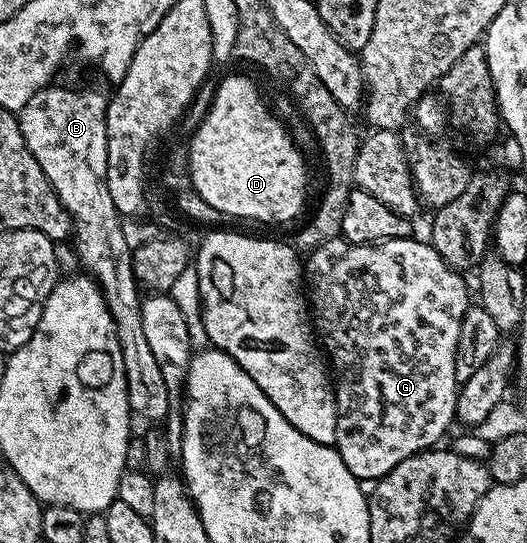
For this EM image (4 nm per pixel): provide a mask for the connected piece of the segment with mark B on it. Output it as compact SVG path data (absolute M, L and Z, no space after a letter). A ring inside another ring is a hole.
M50 85L42 91L37 91L35 97L31 97L31 101L27 101L25 108L19 112L23 141L27 141L27 149L31 149L35 161L39 161L39 169L47 173L47 181L51 181L59 201L72 217L74 232L71 243L76 250L77 259L84 274L101 288L105 304L113 318L127 381L125 401L128 410L132 414L134 411L139 418L146 419L146 424L157 425L168 415L167 388L162 370L159 369L159 364L147 345L146 334L143 333L143 317L140 315L143 295L133 272L133 248L127 245L126 224L115 207L115 201L111 201L110 190L107 187L107 95L101 91L76 91L73 87L57 86Z

